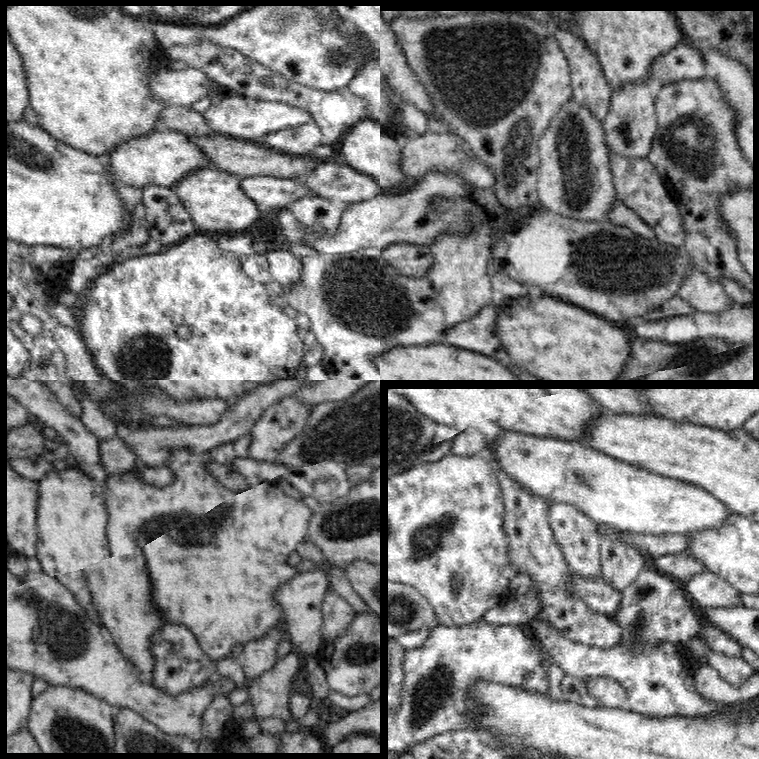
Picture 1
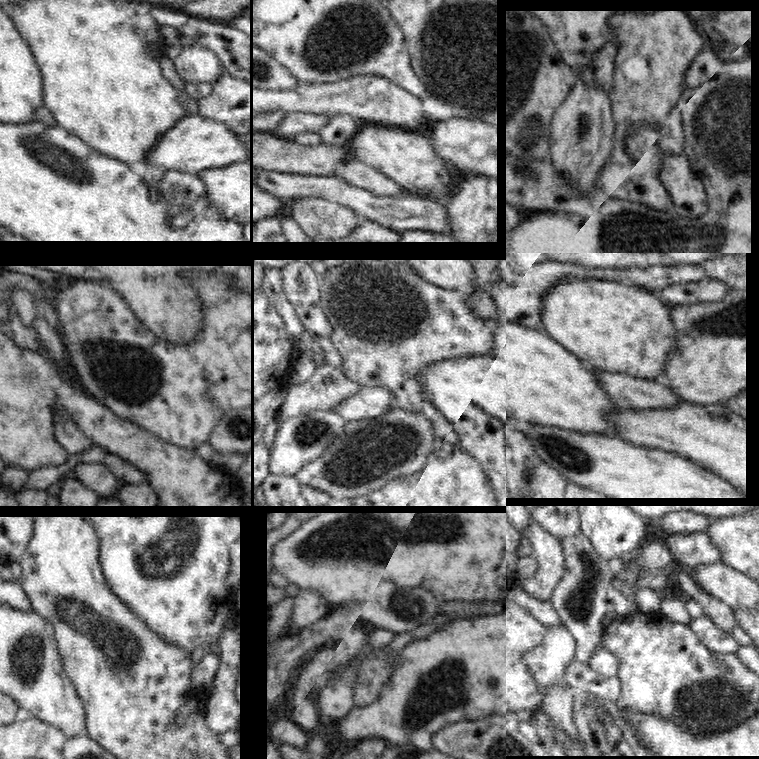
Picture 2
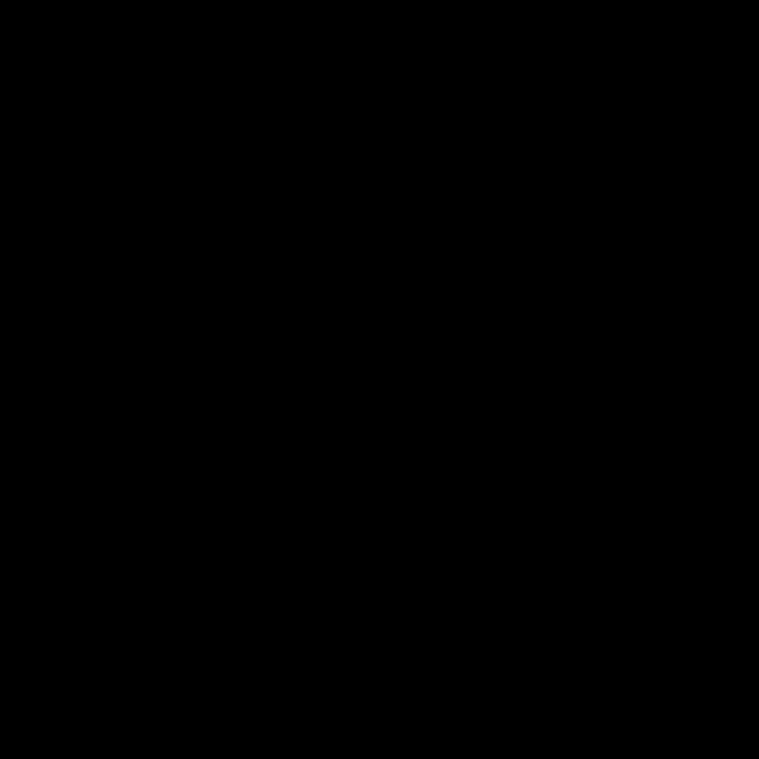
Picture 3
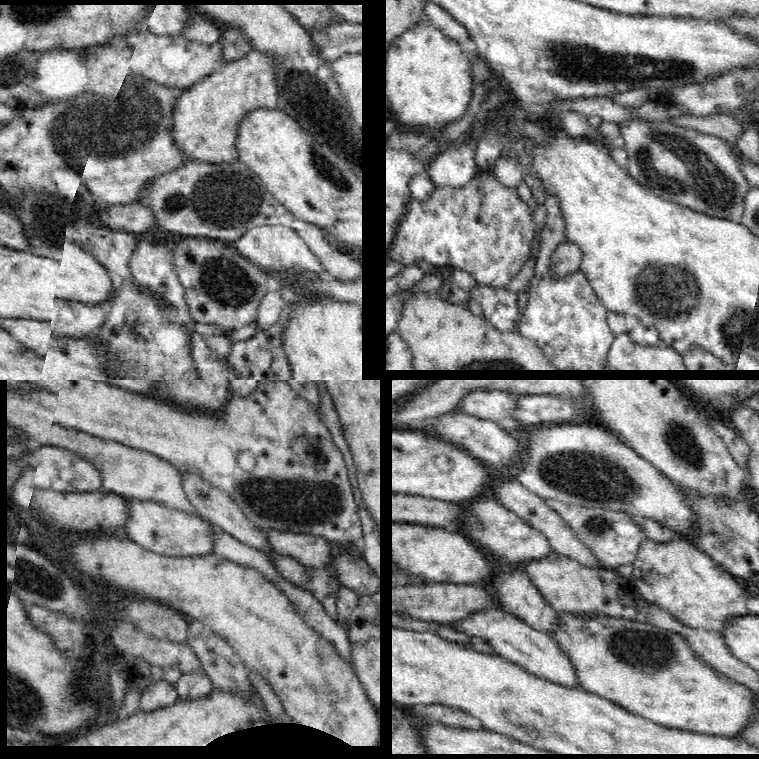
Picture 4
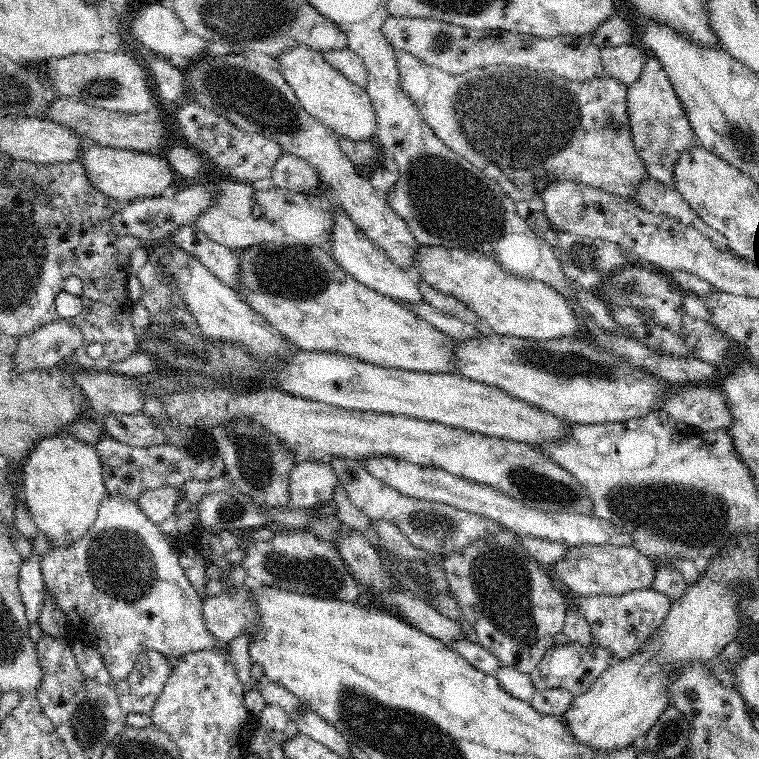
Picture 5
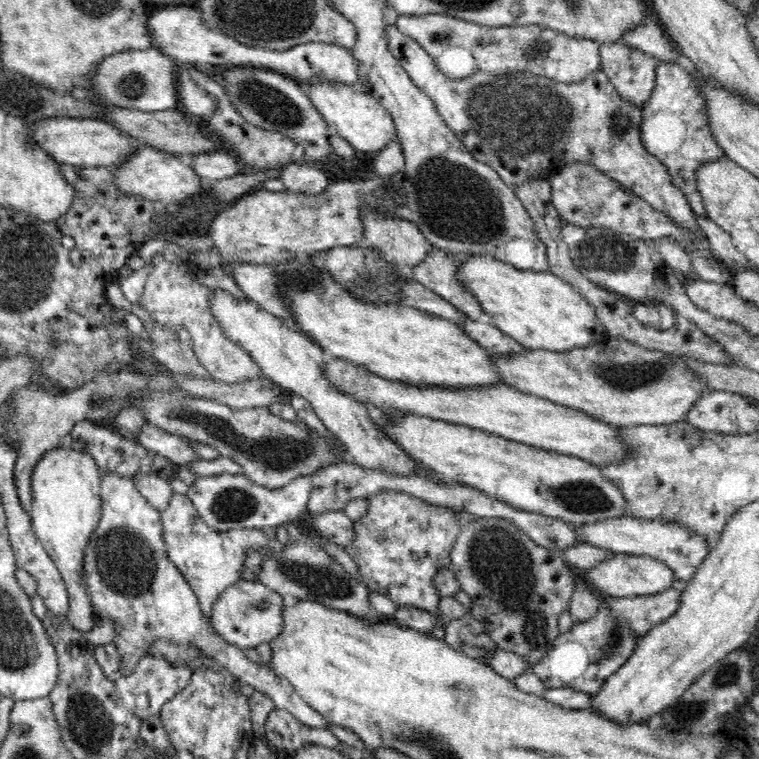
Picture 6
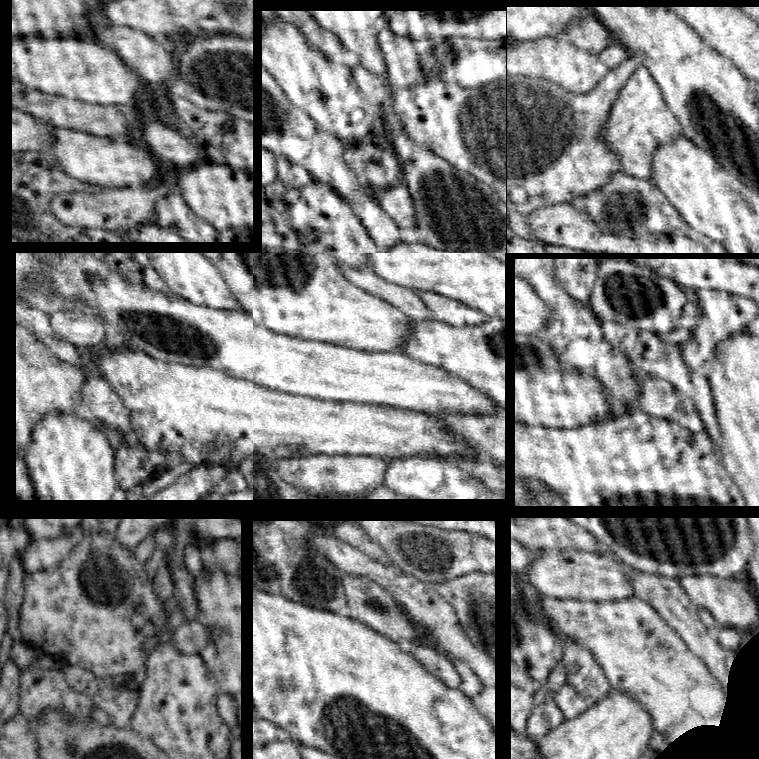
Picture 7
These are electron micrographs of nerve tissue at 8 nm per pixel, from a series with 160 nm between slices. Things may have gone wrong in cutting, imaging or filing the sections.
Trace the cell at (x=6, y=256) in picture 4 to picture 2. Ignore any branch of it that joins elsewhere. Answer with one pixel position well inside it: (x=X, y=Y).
(x=617, y=328)

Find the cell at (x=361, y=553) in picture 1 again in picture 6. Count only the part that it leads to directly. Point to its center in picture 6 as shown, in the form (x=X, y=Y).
(x=401, y=544)

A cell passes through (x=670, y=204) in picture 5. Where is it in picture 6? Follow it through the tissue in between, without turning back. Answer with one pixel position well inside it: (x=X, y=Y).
(x=722, y=244)

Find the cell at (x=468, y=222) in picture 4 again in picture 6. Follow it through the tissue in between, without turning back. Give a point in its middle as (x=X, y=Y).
(x=127, y=569)

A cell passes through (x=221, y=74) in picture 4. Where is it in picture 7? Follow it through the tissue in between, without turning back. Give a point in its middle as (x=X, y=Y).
(x=640, y=120)

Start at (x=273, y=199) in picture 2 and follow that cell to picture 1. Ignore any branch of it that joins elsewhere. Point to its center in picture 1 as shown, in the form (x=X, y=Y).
(x=213, y=199)

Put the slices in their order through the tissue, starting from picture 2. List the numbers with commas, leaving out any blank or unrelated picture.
2, 1, 6, 5, 7, 4

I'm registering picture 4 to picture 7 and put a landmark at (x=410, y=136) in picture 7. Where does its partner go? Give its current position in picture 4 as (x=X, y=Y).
(x=0, y=142)

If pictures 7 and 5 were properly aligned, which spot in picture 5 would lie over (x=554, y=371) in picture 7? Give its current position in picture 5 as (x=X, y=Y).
(x=546, y=365)

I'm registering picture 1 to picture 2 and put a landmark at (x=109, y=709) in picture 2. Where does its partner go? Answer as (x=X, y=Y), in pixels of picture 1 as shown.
(x=153, y=675)

